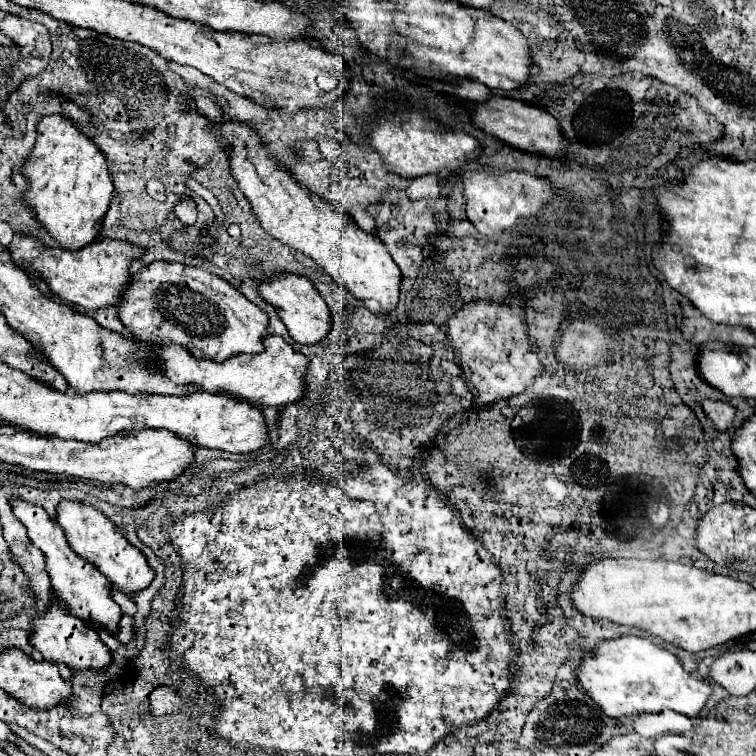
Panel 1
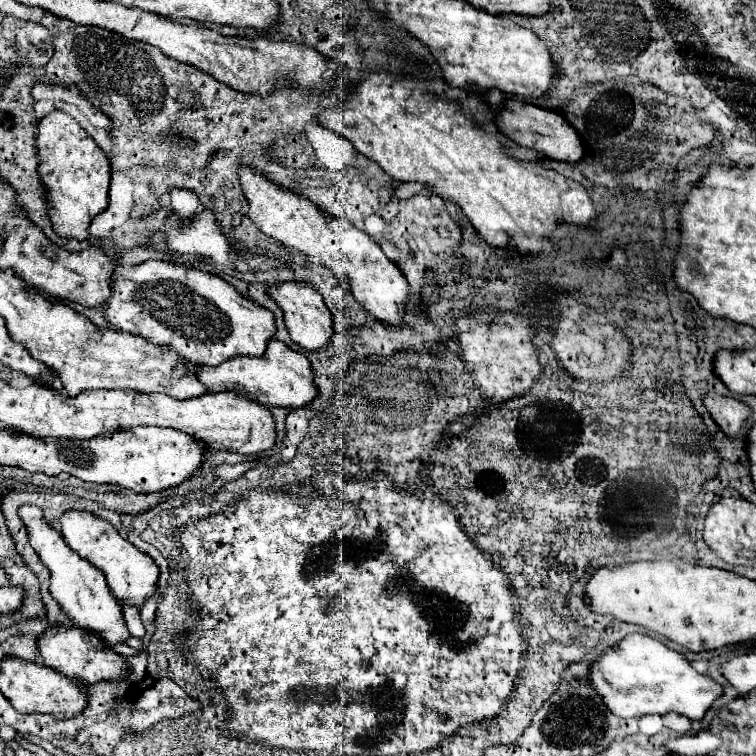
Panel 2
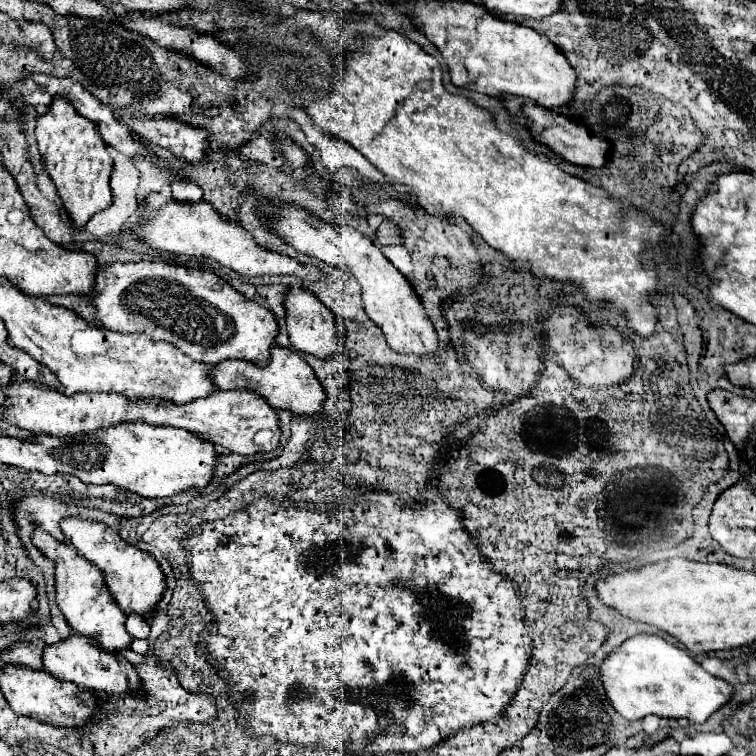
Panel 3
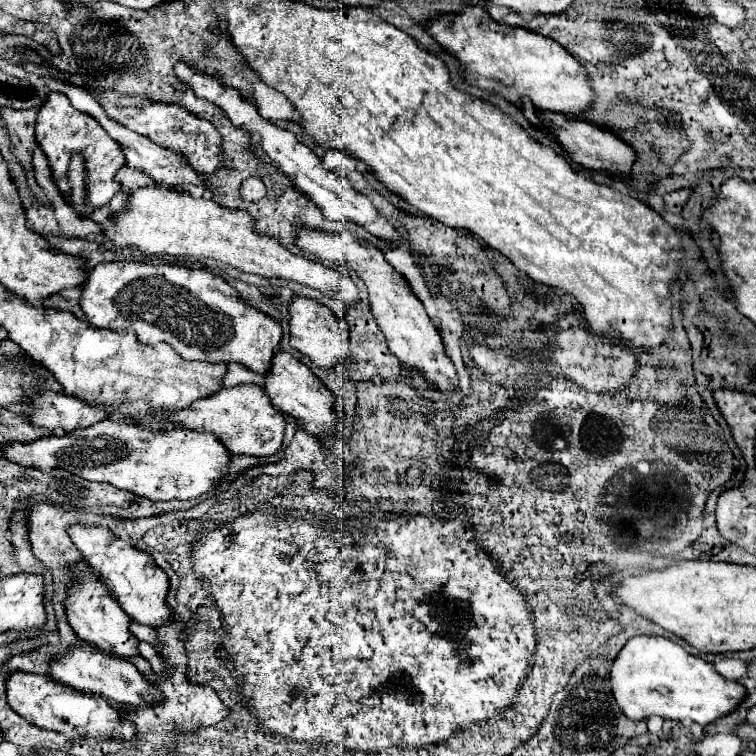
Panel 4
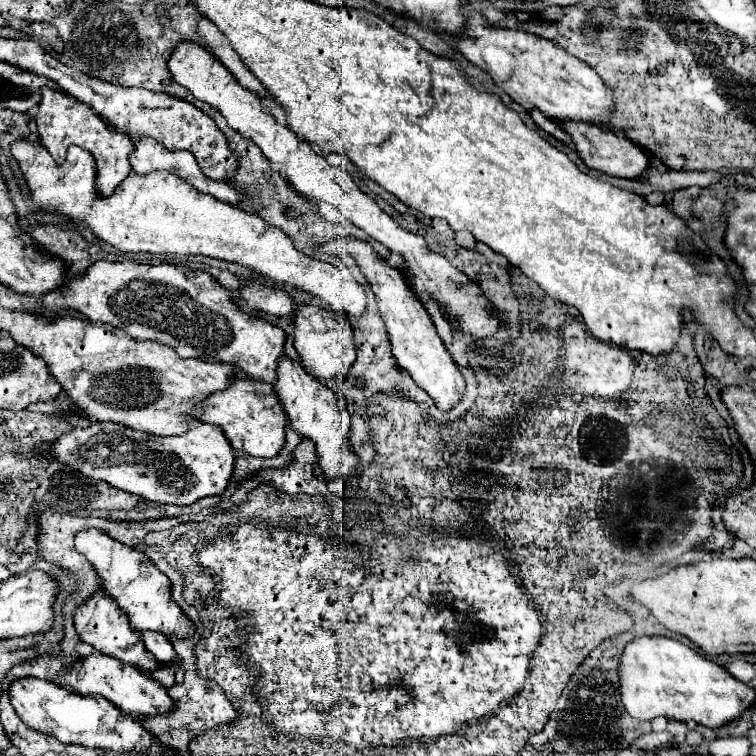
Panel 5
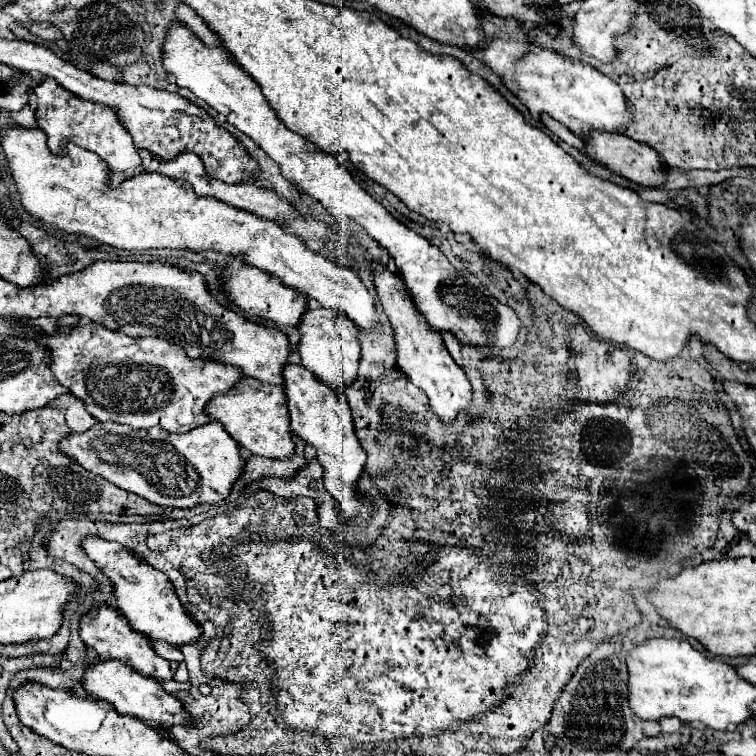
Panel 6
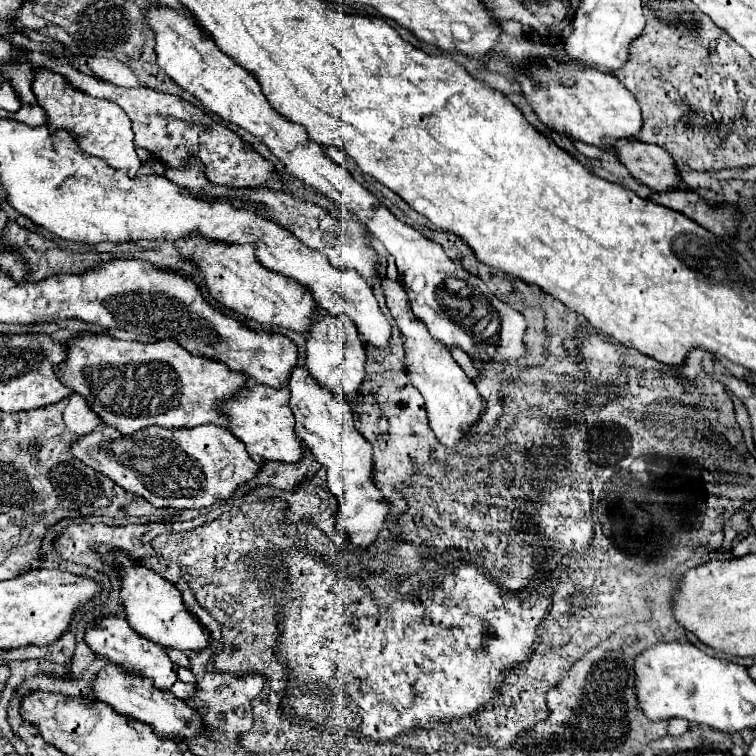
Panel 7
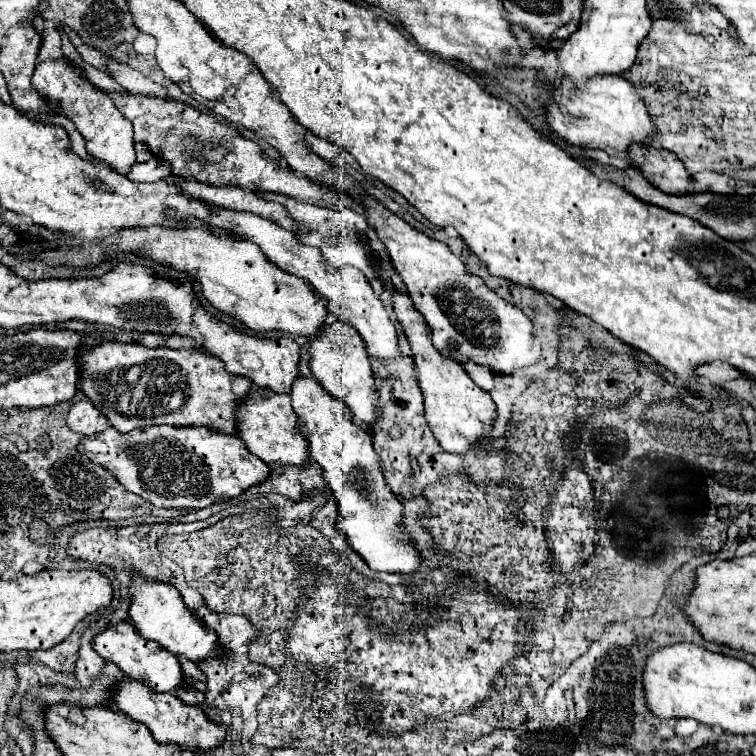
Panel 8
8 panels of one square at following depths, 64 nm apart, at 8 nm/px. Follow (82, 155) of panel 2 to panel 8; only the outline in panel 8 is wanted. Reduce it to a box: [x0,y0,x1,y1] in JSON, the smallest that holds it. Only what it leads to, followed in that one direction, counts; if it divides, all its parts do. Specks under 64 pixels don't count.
[32,60,136,174]

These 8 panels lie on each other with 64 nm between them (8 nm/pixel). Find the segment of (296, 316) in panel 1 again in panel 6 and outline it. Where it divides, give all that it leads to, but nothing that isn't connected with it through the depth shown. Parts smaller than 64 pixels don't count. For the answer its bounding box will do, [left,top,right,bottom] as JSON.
[298,308,360,388]

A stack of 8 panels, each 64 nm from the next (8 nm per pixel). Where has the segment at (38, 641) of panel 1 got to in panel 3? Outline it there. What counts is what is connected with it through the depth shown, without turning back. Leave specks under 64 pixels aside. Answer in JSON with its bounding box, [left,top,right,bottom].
[44,634,140,694]

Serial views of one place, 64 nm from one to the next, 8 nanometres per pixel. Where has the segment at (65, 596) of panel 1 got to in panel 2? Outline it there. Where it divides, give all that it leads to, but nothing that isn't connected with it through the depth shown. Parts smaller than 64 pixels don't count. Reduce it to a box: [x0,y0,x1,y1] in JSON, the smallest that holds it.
[18,506,130,646]

